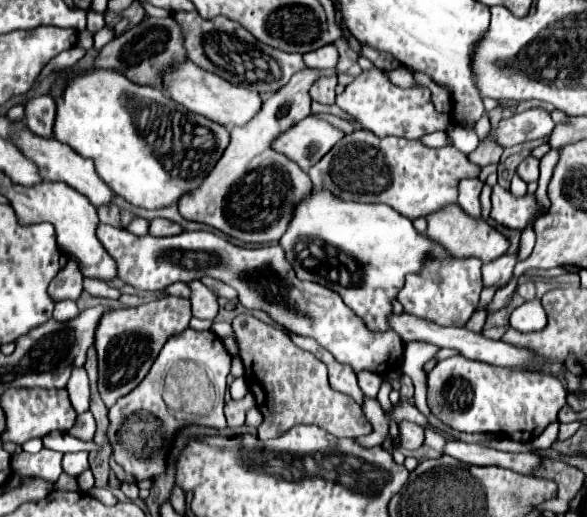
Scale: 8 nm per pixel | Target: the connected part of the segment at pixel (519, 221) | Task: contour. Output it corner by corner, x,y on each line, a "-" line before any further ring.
499,185
493,187
491,203
493,203
491,219
509,229
523,229
535,217
537,211
535,195
527,193
525,197
513,197

